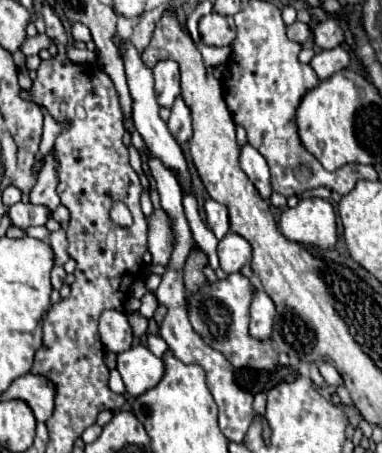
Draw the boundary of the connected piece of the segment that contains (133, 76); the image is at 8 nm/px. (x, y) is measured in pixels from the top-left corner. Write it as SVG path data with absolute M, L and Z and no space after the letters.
M132 58L132 60L124 60L126 66L126 78L128 78L128 86L130 86L130 94L134 100L132 106L132 118L134 118L134 128L138 128L142 140L146 140L146 148L150 152L150 156L158 156L158 160L162 160L162 164L166 164L166 168L174 174L174 178L178 180L182 194L194 194L194 186L192 186L192 178L190 178L190 170L186 164L186 158L182 154L180 144L174 140L174 136L170 134L166 122L158 116L158 102L156 102L156 94L154 94L154 78L152 78L152 70L146 68L142 64L140 58Z

